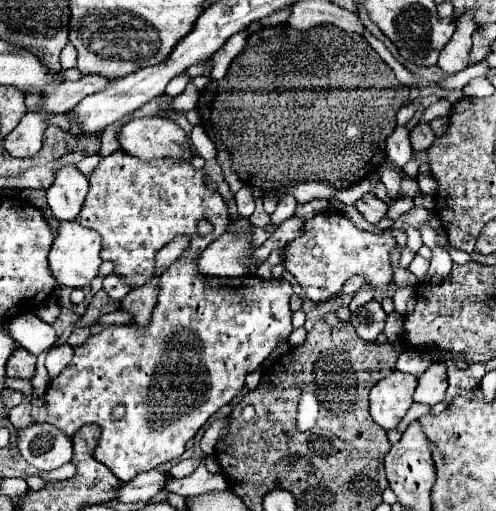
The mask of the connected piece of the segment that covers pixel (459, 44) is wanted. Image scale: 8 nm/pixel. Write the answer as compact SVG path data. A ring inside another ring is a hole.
M458 18L456 32L454 32L452 40L440 52L440 58L436 64L444 74L456 74L456 72L468 68L470 64L474 64L474 62L470 62L474 30L476 30L476 24L472 22L472 18Z

